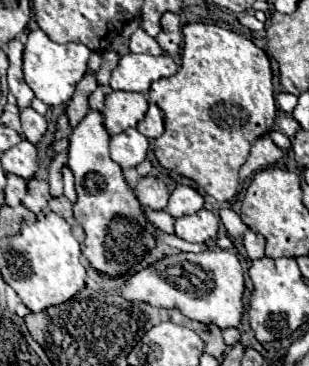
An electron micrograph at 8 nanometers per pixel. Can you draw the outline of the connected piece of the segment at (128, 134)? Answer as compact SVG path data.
M126 129L120 135L110 137L110 157L126 171L146 159L148 139L136 129Z

